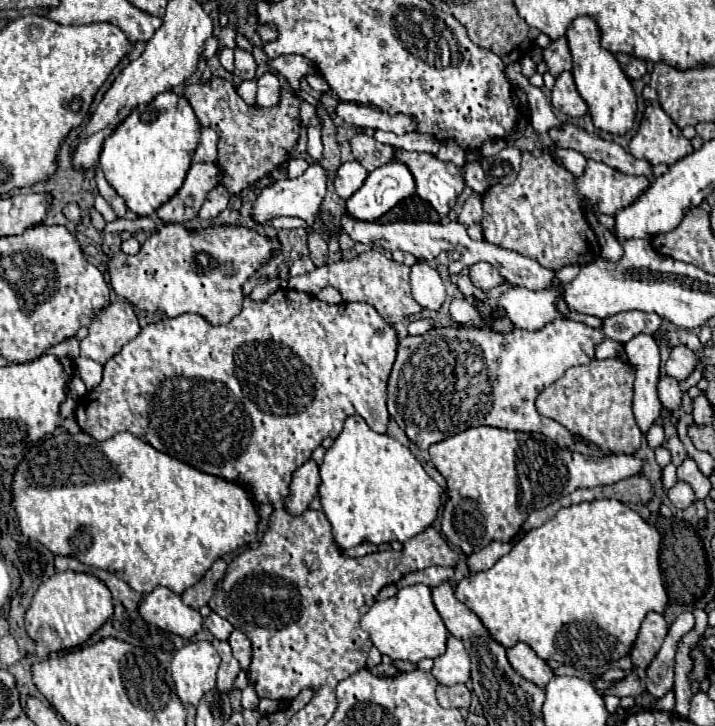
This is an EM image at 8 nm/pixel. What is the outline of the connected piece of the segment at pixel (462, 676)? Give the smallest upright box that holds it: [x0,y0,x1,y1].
[432,635,470,685]

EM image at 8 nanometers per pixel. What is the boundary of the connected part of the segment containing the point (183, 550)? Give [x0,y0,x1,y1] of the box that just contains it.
[12,433,260,595]

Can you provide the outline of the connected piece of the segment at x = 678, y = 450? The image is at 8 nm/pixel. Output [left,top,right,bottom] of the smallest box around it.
[668,435,688,465]

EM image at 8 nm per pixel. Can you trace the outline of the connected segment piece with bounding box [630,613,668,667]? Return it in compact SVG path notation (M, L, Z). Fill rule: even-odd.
M650 613L640 627L640 637L636 641L636 649L632 651L632 661L636 667L646 667L652 663L656 653L660 651L664 637L668 633L668 625L660 613Z

